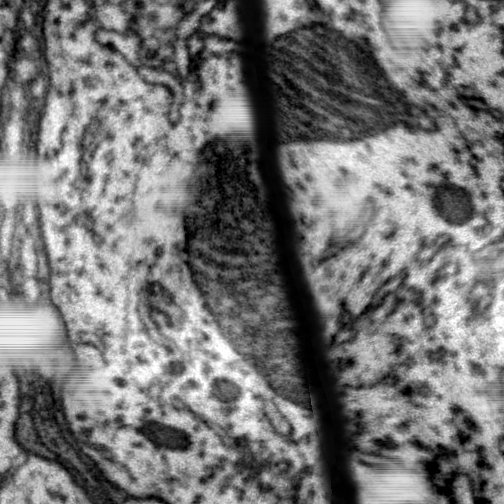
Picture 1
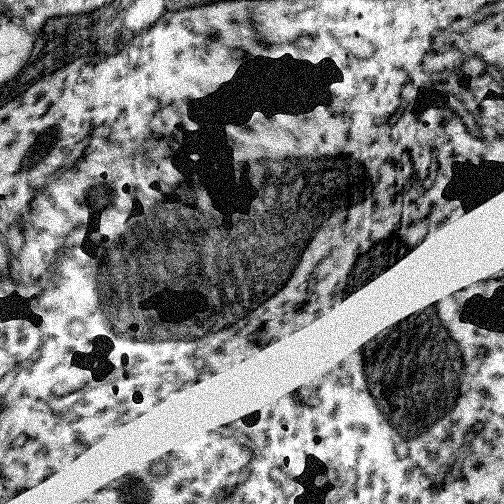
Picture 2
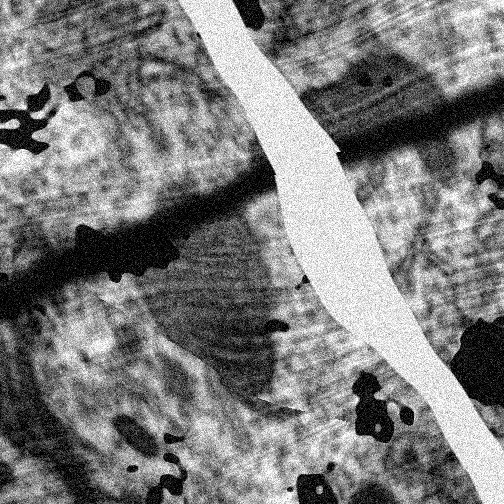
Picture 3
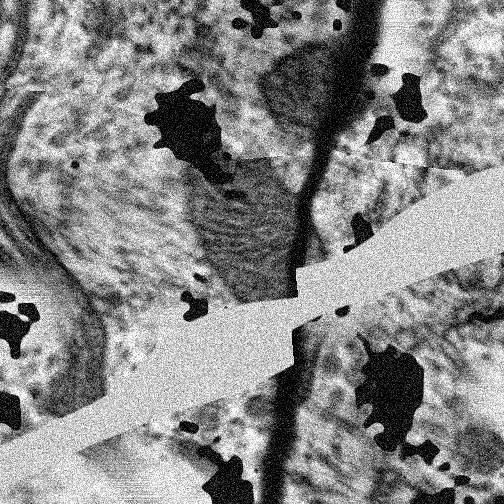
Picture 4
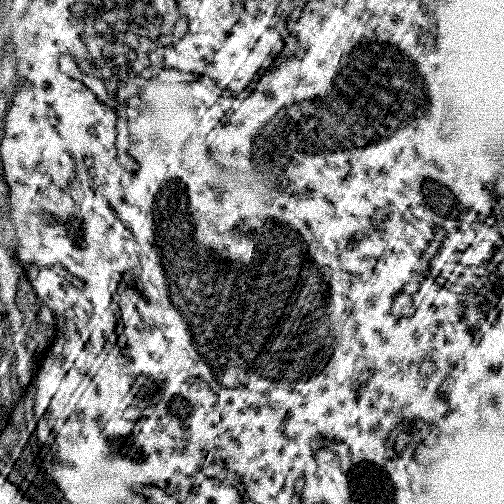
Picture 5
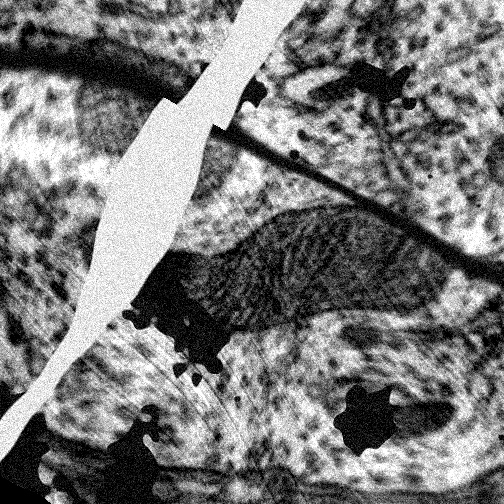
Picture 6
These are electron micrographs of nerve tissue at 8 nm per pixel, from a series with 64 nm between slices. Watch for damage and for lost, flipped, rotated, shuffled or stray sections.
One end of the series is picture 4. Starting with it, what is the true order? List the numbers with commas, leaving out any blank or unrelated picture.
4, 6, 2, 1, 3, 5

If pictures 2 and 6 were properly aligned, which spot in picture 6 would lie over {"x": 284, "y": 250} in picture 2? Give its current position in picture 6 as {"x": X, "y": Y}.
{"x": 261, "y": 249}

